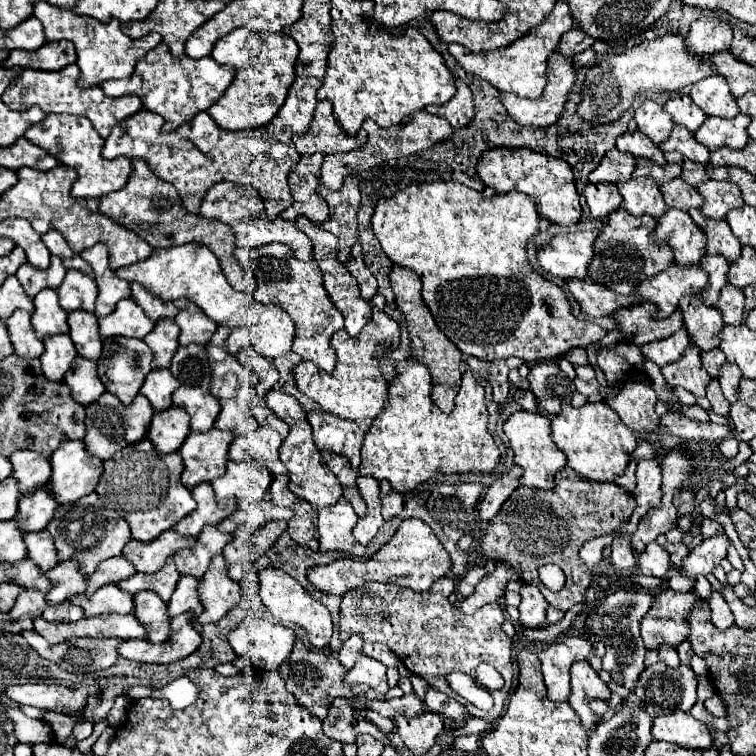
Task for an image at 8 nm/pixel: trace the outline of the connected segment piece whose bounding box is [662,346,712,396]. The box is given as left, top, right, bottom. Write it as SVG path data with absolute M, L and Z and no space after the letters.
M688 346L684 356L678 362L662 366L662 374L670 388L682 386L694 396L704 396L706 384L710 384L712 376L704 370L700 360L700 348Z

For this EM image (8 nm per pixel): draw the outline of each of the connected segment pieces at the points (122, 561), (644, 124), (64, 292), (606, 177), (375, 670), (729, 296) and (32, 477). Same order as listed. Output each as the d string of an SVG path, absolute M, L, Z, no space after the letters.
M120 554L116 558L110 558L110 560L102 562L92 576L88 576L86 594L88 596L94 594L104 584L116 584L120 580L126 580L126 578L134 576L134 572L136 572L136 568L134 568L134 564L130 564L130 560L126 560L126 556Z
M646 100L640 108L636 108L634 120L638 122L638 130L644 132L654 144L662 144L674 128L670 114L664 112L662 104L654 100Z
M68 270L64 282L58 288L58 296L60 296L60 306L66 312L72 312L72 310L94 312L98 288L90 274Z
M620 150L608 152L600 166L588 176L590 182L622 182L632 178L632 172L636 168L636 158L630 154L624 154Z
M360 656L354 668L346 674L346 682L350 684L366 684L380 694L386 694L386 666L370 656Z
M726 284L720 292L720 300L716 302L716 308L722 310L726 324L740 326L744 320L744 294L742 294L742 290L734 288L732 284Z
M18 450L10 456L12 476L18 480L18 488L22 494L34 492L44 486L50 478L50 460L34 450Z

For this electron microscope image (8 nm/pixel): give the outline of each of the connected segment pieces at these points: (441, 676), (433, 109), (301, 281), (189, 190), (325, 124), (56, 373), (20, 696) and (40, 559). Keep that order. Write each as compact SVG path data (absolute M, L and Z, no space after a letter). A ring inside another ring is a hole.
M450 574L436 580L424 594L396 584L366 582L346 592L342 598L340 640L344 642L352 634L360 634L366 642L388 644L400 660L420 660L420 678L424 678L434 690L458 698L468 708L470 716L480 716L492 722L502 716L502 702L506 700L513 686L512 640L500 628L504 622L504 614L498 604L486 604L476 614L466 616L450 604L448 596L452 594L452 590L454 580ZM480 662L494 664L506 682L502 690L494 690L494 708L490 708L488 712L478 710L466 698L458 696L446 682L446 674L450 672L466 672L476 678L476 666Z
M456 78L456 88L458 88L458 92L454 94L454 98L450 102L446 102L442 106L428 106L426 112L442 116L454 128L464 128L474 118L474 100L472 100L470 88L464 82L460 82L460 78Z
M266 244L260 248L238 248L238 260L246 266L246 270L256 278L256 292L254 298L258 302L272 302L280 306L296 324L296 338L292 344L292 352L302 356L304 360L314 362L320 370L332 372L336 366L336 352L330 346L330 338L334 332L344 328L344 318L336 312L324 284L322 284L322 270L314 260L302 262L286 248L286 244Z
M140 110L136 112L134 116L122 120L120 124L116 124L110 132L110 136L106 138L106 144L104 144L104 150L102 150L102 156L108 158L108 160L114 160L114 158L120 158L120 156L128 156L128 158L142 158L148 162L150 170L170 182L178 194L182 196L184 200L184 206L188 212L192 214L198 214L200 210L200 204L202 204L202 198L206 196L206 192L222 182L226 178L226 166L220 164L220 162L214 162L212 158L208 158L206 154L202 154L190 140L188 140L188 134L190 134L190 124L182 124L180 128L172 130L172 132L164 132L162 130L164 126L164 120L162 116L150 112L150 110Z
M320 100L310 124L310 132L300 138L296 144L300 154L332 154L332 152L350 152L366 144L366 132L360 130L356 136L348 136L334 120L330 100Z
M58 334L58 336L46 336L44 342L44 354L40 356L42 362L42 372L48 380L62 380L66 370L70 368L72 360L76 358L76 348L74 342L70 340L68 334Z
M18 684L18 686L8 686L4 694L18 702L18 704L30 704L42 710L52 710L52 712L62 712L62 714L78 714L84 704L86 696L98 694L98 686L84 686L84 688L66 688L66 686L56 686L56 684Z
M46 530L24 534L24 542L28 546L28 558L34 560L42 570L50 570L58 564L54 538Z

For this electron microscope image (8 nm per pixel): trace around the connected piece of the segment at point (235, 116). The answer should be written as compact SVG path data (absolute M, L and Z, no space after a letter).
M238 28L238 30L232 30L230 34L222 36L216 42L210 58L214 58L218 64L222 64L222 62L230 64L236 70L236 78L230 84L230 88L224 92L224 96L208 108L208 114L224 130L250 130L250 128L258 128L258 126L270 122L278 114L278 110L282 108L286 94L288 94L288 88L296 78L294 64L298 58L298 44L286 34L270 34L270 32L258 34L258 32L250 32L248 28Z

